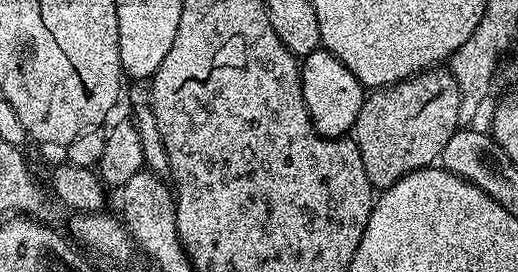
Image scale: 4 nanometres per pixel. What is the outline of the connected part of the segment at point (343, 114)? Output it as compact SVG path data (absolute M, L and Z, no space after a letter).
M321 47L300 61L302 99L308 108L312 125L321 137L338 138L351 134L356 128L358 111L366 96L365 86L357 77L327 49Z

